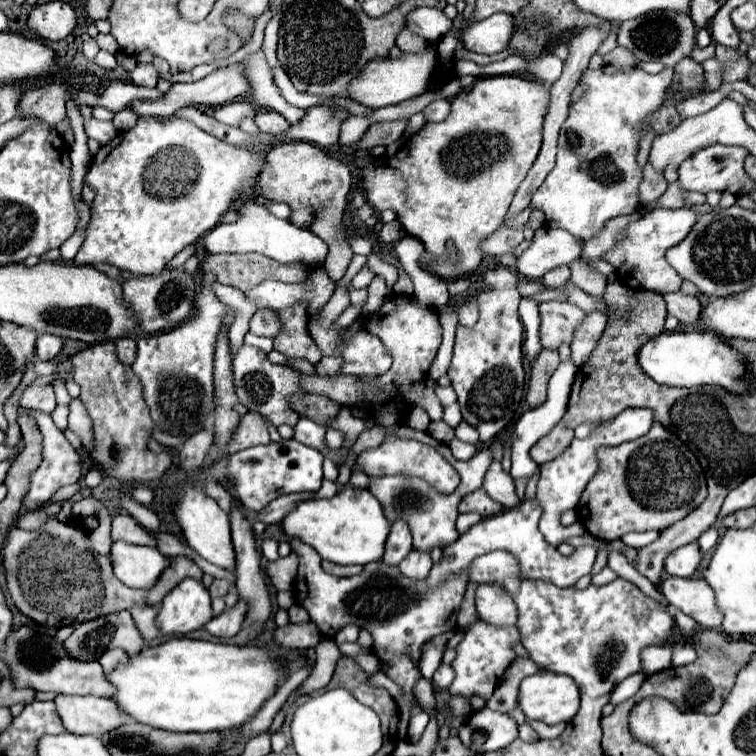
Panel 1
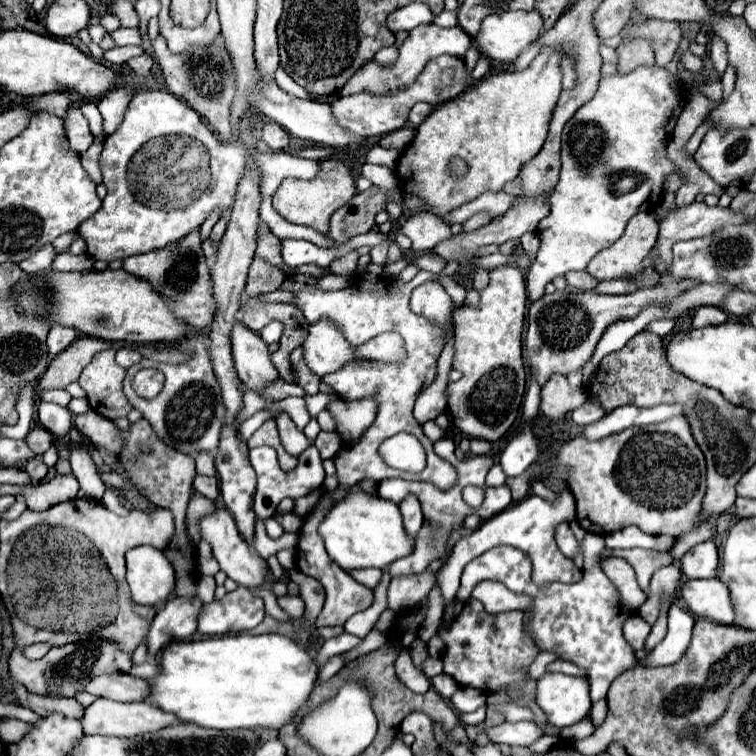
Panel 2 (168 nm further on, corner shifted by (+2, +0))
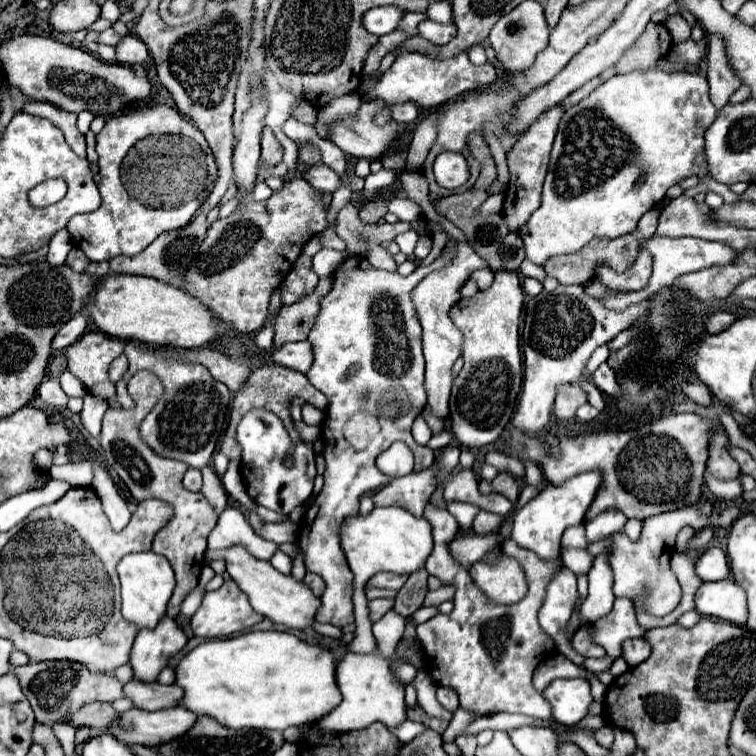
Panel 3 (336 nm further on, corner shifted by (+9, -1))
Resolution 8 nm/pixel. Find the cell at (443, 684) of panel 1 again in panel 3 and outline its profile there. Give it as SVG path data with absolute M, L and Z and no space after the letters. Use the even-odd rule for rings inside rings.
M438 686L438 702L442 708L454 712L458 708L458 694L450 688L444 688L444 686Z

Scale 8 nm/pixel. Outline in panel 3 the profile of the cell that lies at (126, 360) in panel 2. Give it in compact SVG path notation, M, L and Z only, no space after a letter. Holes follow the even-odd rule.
M118 356L118 358L110 364L110 370L108 370L110 382L118 382L118 380L124 376L126 370L128 370L128 360L126 360L124 356Z

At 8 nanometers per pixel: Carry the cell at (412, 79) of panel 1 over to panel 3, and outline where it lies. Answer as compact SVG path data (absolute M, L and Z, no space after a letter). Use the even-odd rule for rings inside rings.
M424 20L420 26L420 36L434 42L434 44L446 44L454 38L456 34L456 26L450 22L450 24L438 24L438 22L432 22L432 20Z

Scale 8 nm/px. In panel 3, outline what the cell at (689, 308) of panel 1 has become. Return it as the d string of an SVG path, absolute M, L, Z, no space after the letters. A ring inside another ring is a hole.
M718 310L718 312L714 312L714 314L708 318L706 330L708 330L708 334L720 334L720 332L726 330L734 320L736 320L734 314L730 314L730 312L726 312L726 310Z

